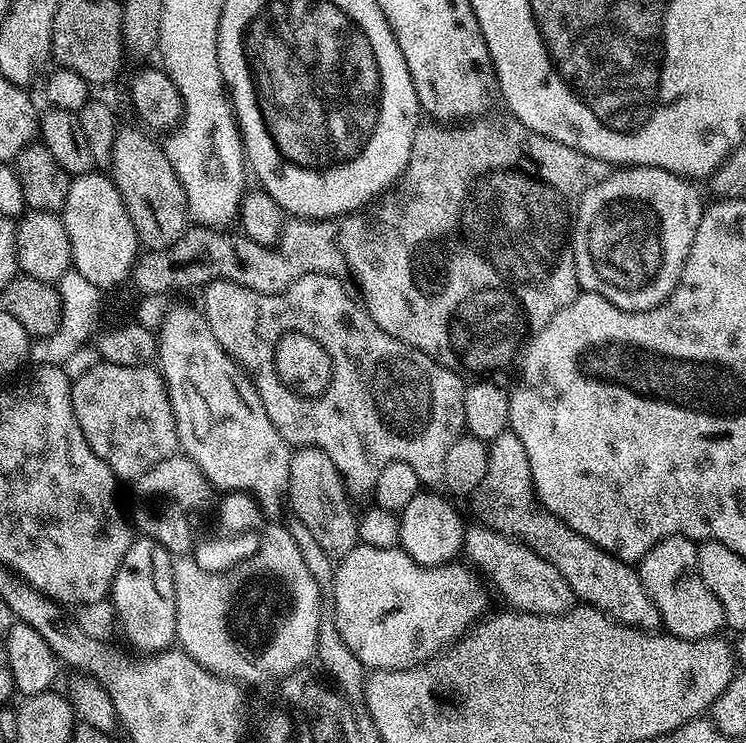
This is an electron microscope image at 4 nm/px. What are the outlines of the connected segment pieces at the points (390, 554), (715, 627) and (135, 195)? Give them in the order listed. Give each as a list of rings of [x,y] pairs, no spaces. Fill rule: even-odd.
[[[357,543],[356,548],[354,550],[350,550],[350,554],[346,554],[342,557],[336,565],[336,577],[332,583],[332,591],[330,593],[332,608],[336,611],[336,624],[334,624],[334,630],[338,634],[342,634],[342,642],[346,642],[346,646],[348,646],[357,658],[361,660],[365,669],[379,670],[381,668],[411,668],[413,664],[422,664],[425,660],[433,659],[433,657],[435,657],[441,650],[459,640],[473,624],[477,623],[477,621],[479,621],[481,617],[489,611],[489,589],[486,587],[486,584],[486,589],[484,589],[483,583],[485,584],[485,581],[482,579],[481,573],[473,570],[464,562],[439,564],[438,566],[431,568],[430,566],[422,566],[418,562],[414,562],[414,558],[410,558],[399,547],[375,548],[374,546],[366,546],[365,544]]]
[[[671,536],[653,546],[638,564],[640,581],[654,606],[658,606],[661,625],[683,640],[714,636],[725,627],[722,602],[718,602],[718,598],[710,594],[706,582],[702,582],[696,545],[697,541],[684,536]]]
[[[121,127],[117,131],[110,175],[116,183],[118,194],[122,194],[130,222],[134,222],[137,241],[147,251],[153,252],[174,246],[185,228],[189,227],[190,217],[186,190],[182,190],[182,182],[178,174],[174,174],[170,158],[166,158],[163,147],[155,144],[147,131],[136,128]]]

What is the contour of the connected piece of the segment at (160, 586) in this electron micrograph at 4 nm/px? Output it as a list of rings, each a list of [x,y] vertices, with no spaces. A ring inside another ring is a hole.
[[[147,538],[133,539],[126,558],[118,566],[110,599],[116,609],[119,631],[140,654],[171,649],[176,639],[176,599],[174,598],[174,557],[158,542]]]

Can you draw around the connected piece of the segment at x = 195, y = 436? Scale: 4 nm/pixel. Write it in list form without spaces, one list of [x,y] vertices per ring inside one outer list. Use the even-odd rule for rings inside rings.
[[[175,304],[169,307],[164,314],[164,321],[160,323],[158,329],[158,371],[164,378],[164,384],[168,388],[168,397],[170,398],[170,406],[174,410],[174,422],[178,430],[179,451],[190,457],[194,462],[194,466],[198,466],[198,470],[202,470],[202,474],[208,479],[209,485],[213,489],[221,488],[221,493],[227,492],[246,492],[260,504],[260,508],[264,514],[272,518],[276,518],[280,511],[285,511],[286,497],[288,494],[288,479],[290,478],[290,458],[293,449],[282,438],[282,434],[278,434],[278,430],[274,430],[274,422],[270,422],[270,414],[266,414],[266,406],[262,406],[262,398],[258,398],[258,390],[254,386],[254,382],[250,379],[241,368],[239,362],[234,358],[230,358],[230,354],[226,354],[226,350],[222,350],[222,346],[218,346],[218,338],[214,338],[214,334],[210,330],[210,326],[206,322],[203,311],[199,307],[191,308],[188,304]]]

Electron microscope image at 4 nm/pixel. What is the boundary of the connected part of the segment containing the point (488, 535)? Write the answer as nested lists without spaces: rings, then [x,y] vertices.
[[[469,527],[464,533],[463,555],[468,555],[467,563],[479,569],[490,584],[492,579],[491,587],[500,591],[509,609],[535,616],[560,616],[573,607],[574,597],[566,578],[562,578],[562,574],[558,574],[558,570],[554,570],[546,558],[534,554],[534,550],[492,528],[475,527]]]

